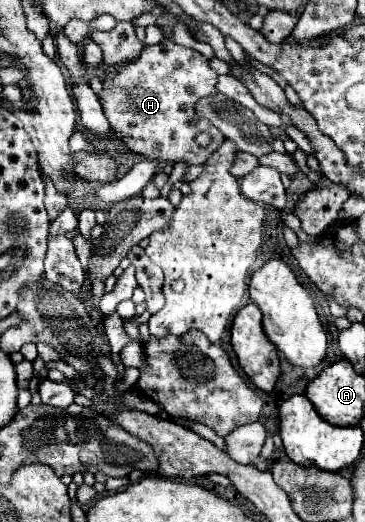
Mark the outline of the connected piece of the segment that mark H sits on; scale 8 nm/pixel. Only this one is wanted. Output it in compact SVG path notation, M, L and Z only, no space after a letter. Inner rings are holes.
M169 39L161 45L145 45L137 61L125 63L115 77L105 75L103 83L103 111L111 123L111 129L117 131L123 143L147 159L169 161L169 163L189 163L201 165L217 149L225 137L223 133L209 123L207 119L195 121L195 103L201 97L215 95L217 73L209 67L209 61L189 49L171 43ZM207 133L211 143L199 147L195 137Z

